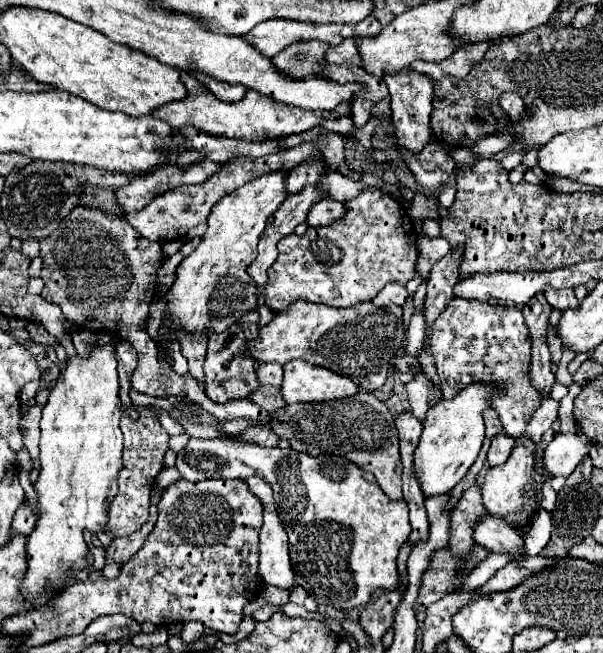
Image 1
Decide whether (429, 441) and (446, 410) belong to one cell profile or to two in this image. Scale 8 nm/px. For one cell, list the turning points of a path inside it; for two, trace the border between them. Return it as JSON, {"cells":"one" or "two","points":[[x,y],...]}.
{"cells":"one","points":[[438,426]]}

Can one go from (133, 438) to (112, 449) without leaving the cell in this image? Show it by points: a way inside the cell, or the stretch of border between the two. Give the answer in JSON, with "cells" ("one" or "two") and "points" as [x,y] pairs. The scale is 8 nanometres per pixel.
{"cells":"two","points":[[104,529],[108,521],[110,504],[118,493],[117,479],[122,469],[123,434],[120,420],[123,410]]}

